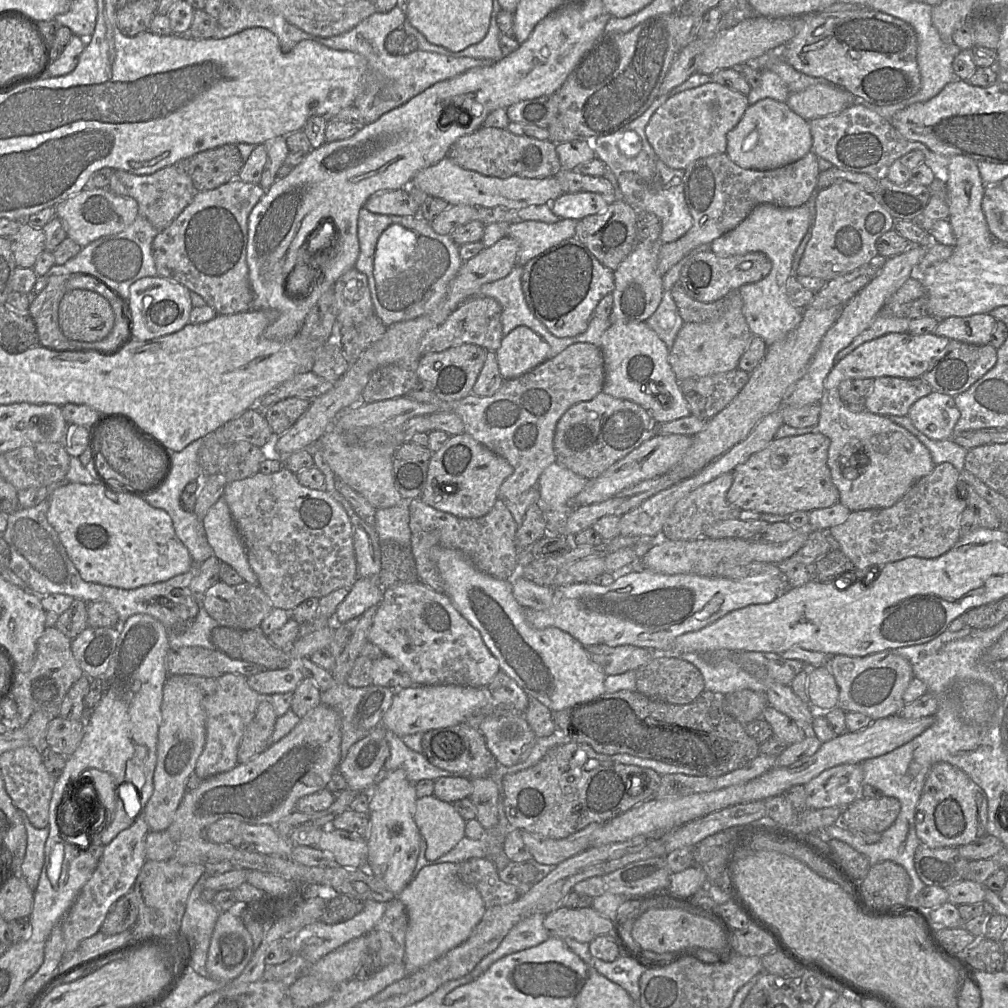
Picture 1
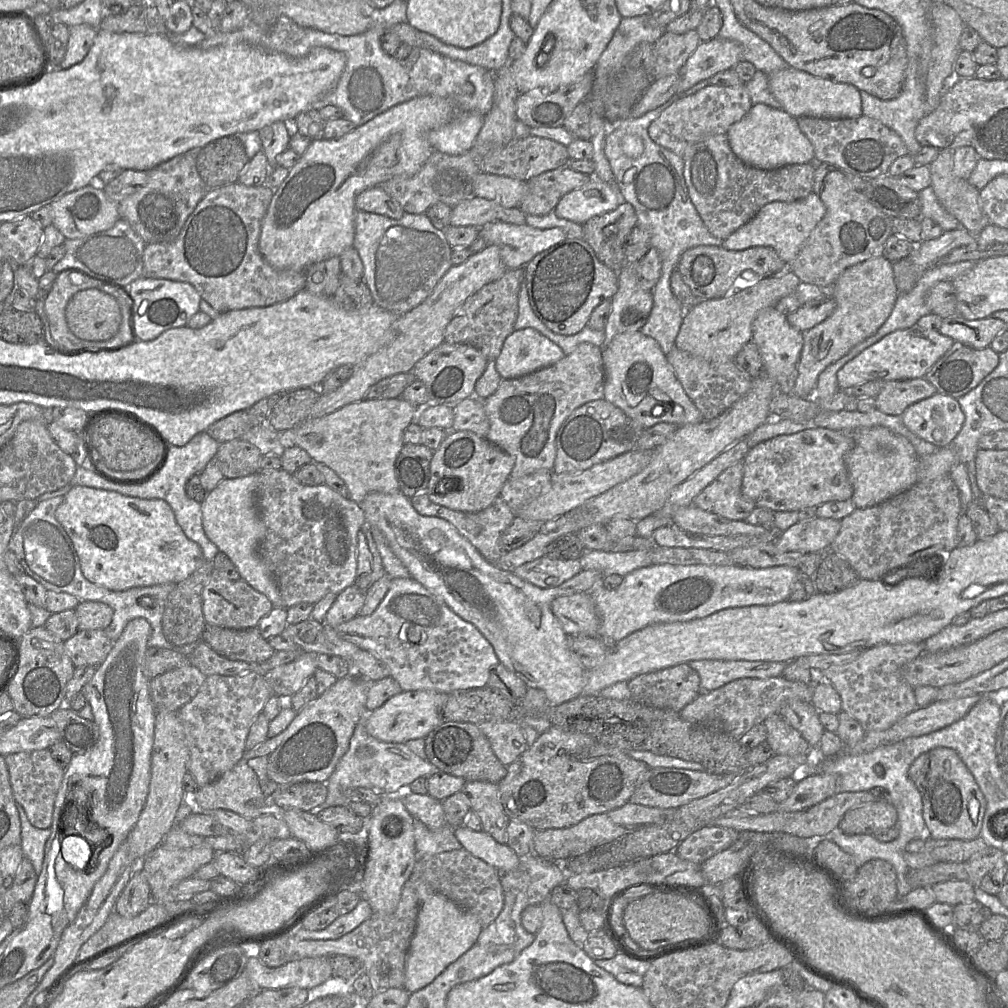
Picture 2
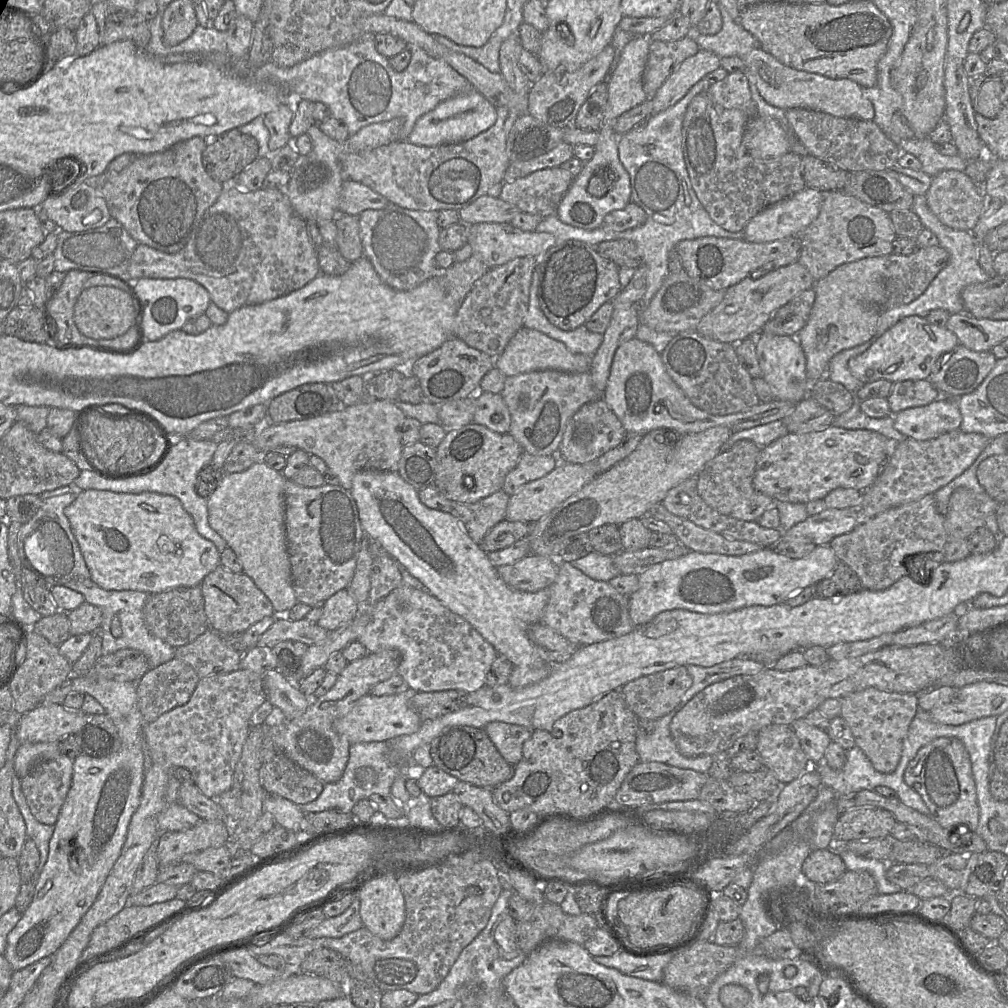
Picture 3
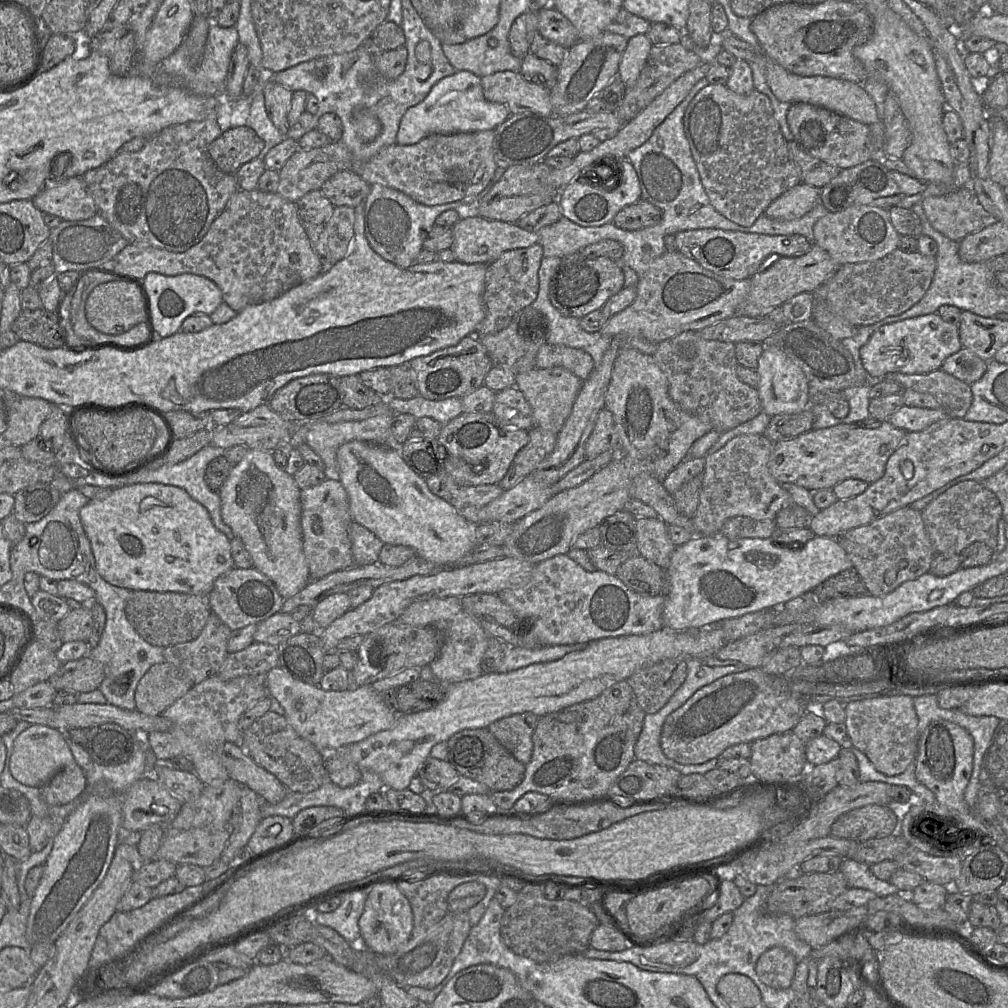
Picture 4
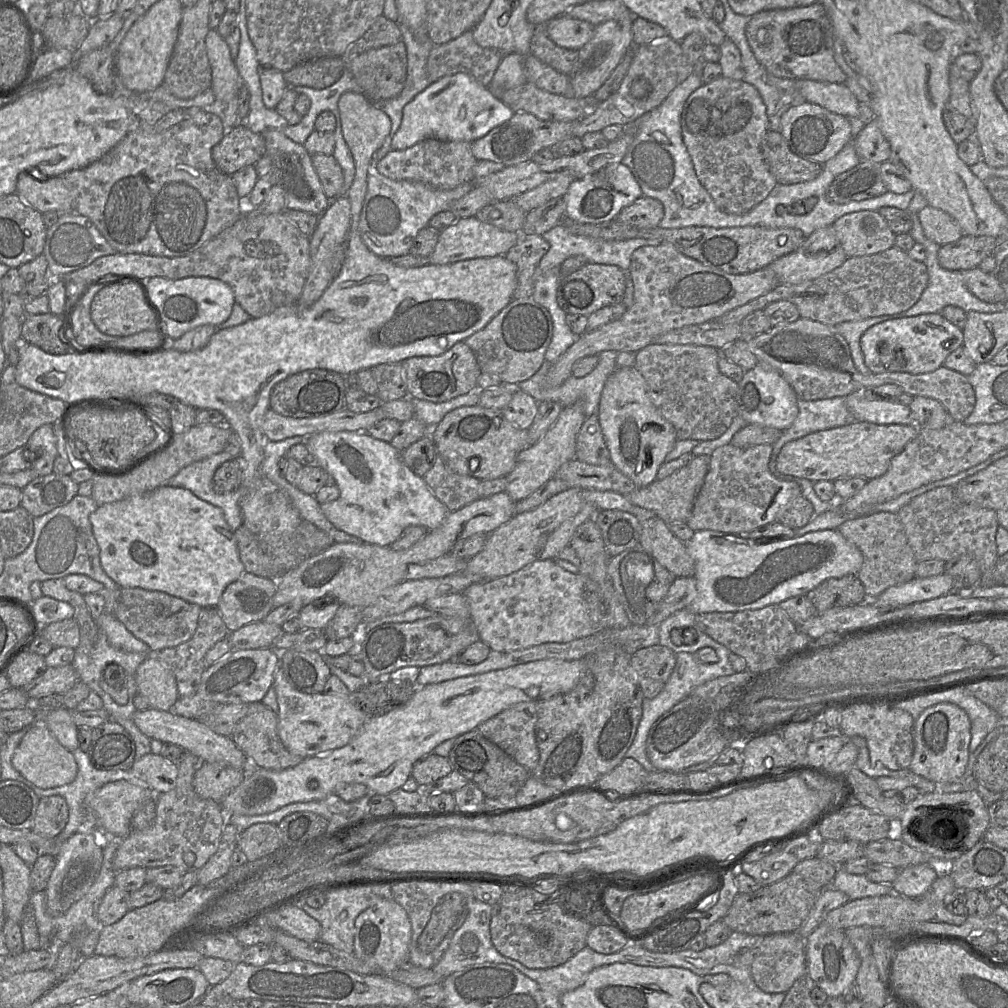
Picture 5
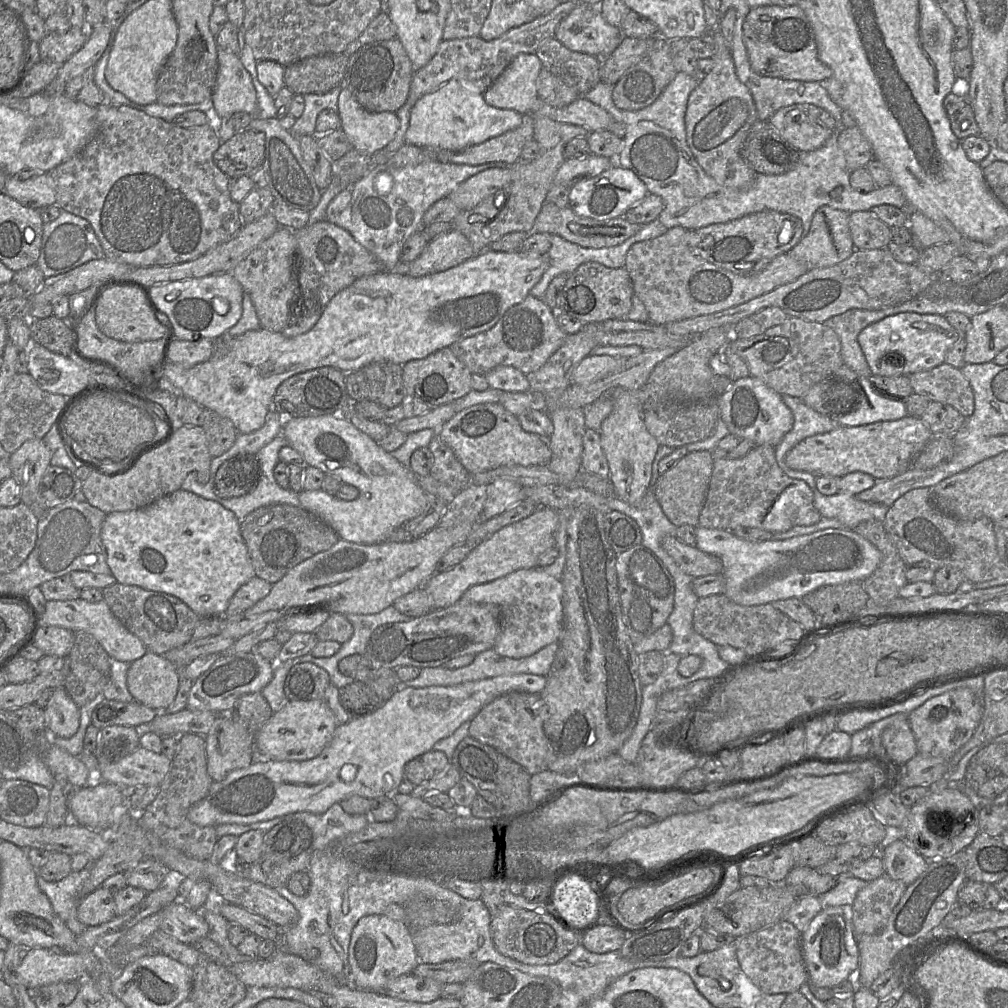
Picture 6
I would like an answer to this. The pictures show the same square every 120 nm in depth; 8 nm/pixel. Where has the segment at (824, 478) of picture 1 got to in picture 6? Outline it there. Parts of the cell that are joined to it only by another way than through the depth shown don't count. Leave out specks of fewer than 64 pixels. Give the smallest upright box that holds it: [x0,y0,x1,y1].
[786,416,934,480]

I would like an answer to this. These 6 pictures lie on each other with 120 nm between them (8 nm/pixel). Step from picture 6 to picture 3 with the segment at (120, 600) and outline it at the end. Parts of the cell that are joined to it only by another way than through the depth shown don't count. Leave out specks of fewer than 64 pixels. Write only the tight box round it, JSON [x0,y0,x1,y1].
[143,585,210,648]

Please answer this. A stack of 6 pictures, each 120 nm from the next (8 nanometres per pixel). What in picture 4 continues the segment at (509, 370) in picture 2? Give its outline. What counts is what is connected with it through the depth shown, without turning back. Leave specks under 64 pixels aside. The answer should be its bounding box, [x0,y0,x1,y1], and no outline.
[535,344,594,381]

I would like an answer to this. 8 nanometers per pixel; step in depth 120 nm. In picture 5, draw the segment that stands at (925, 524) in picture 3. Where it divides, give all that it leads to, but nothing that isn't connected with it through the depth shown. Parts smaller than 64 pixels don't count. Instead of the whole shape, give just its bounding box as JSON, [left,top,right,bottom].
[837,512,916,599]

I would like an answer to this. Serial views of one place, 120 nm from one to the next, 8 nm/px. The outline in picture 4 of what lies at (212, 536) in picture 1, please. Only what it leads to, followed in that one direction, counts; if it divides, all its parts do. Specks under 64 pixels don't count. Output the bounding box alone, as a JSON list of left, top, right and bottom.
[218,449,310,599]

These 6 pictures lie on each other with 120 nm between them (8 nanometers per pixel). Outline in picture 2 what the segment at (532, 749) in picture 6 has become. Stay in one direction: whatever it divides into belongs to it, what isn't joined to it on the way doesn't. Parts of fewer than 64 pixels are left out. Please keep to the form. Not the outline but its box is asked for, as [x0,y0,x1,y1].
[479,722,528,767]

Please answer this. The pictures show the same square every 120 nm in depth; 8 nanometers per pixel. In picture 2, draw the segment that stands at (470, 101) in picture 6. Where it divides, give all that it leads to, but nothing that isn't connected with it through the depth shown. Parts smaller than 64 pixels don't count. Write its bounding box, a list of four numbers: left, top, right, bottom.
[427,113,484,155]

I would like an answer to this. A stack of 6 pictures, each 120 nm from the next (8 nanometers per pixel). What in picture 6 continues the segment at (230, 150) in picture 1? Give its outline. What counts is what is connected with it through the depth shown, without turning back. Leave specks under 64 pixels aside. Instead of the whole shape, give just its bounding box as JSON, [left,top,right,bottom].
[214,128,265,178]

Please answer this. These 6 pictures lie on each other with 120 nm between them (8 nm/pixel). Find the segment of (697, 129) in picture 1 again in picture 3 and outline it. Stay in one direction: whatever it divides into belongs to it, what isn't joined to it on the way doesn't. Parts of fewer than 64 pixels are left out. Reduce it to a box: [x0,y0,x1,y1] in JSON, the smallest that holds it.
[707,72,752,109]

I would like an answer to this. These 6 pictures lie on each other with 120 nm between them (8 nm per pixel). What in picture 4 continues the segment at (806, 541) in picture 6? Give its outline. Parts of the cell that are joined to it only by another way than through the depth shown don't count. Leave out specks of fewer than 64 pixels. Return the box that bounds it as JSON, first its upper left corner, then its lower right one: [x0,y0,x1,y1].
[662,533,852,630]

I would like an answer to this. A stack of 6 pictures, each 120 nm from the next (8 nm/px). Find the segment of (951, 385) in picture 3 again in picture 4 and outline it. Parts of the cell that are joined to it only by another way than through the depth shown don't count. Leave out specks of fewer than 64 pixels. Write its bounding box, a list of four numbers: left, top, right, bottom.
[941,348,988,385]

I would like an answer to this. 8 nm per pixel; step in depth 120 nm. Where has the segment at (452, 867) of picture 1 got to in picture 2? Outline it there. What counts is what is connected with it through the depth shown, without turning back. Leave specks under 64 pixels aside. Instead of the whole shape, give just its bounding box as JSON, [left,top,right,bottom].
[403,878,485,993]

